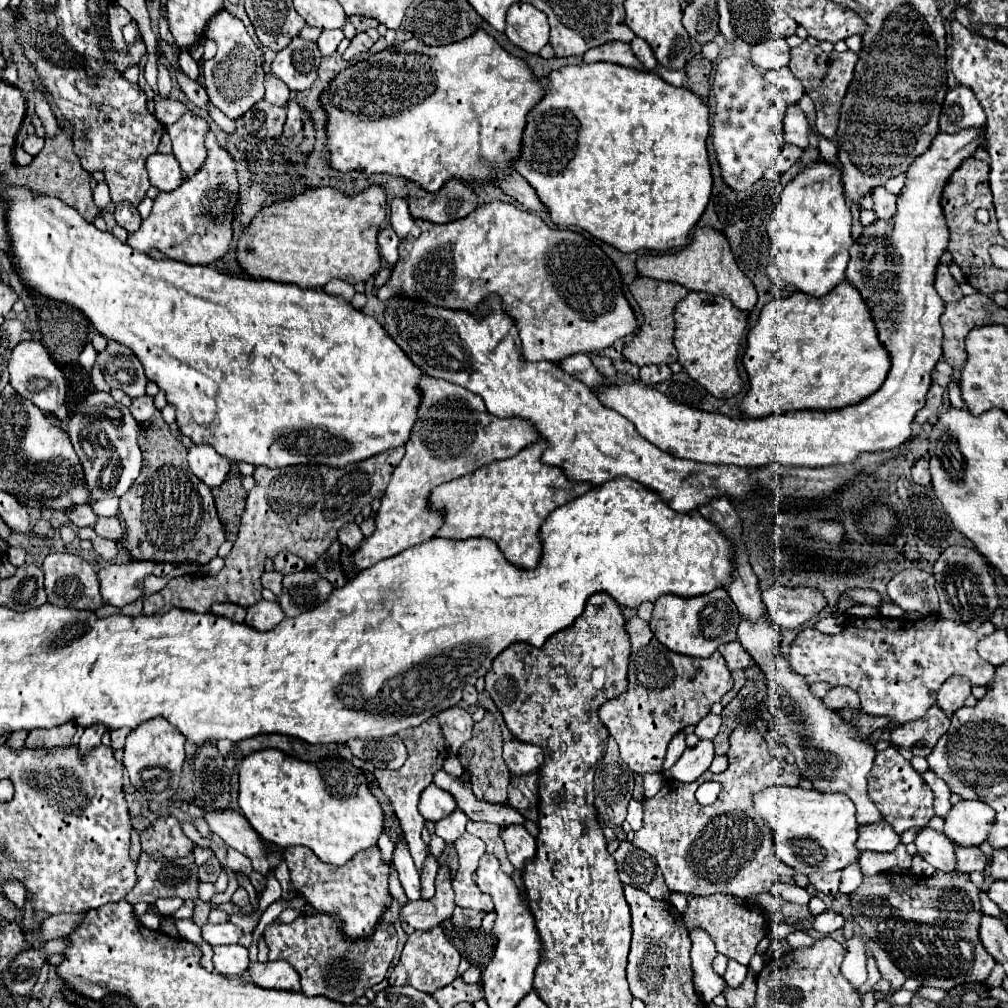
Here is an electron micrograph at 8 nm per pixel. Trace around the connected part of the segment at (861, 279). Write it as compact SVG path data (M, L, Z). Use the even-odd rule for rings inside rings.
M960 130L954 134L940 132L932 140L932 146L906 170L906 186L898 196L898 212L888 220L876 220L862 230L862 236L850 248L850 262L846 268L846 282L850 282L870 306L870 316L876 322L878 338L890 354L890 372L886 382L878 392L862 400L860 404L846 406L840 410L820 412L820 410L798 410L786 414L774 414L766 418L728 418L722 414L710 414L684 404L668 400L662 392L636 384L604 384L594 392L606 408L614 408L630 422L634 422L640 436L658 446L660 450L686 460L706 462L706 464L734 464L742 468L760 468L770 462L784 466L832 466L854 462L862 452L880 452L904 444L912 436L912 420L916 412L924 406L926 392L932 382L932 370L942 356L942 326L940 316L944 312L944 302L934 290L934 270L940 264L940 256L948 246L948 226L942 212L942 190L960 164L974 154L974 150L984 148L984 130Z

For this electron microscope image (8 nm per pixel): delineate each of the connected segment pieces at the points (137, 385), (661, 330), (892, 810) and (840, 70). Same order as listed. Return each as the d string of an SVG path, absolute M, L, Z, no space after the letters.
M108 342L108 346L98 354L96 364L100 366L110 388L120 388L130 398L144 396L148 380L144 376L142 364L126 346L118 342Z
M638 276L630 286L630 292L636 300L636 304L640 306L642 314L644 314L644 322L638 328L638 332L634 334L634 338L624 346L622 354L624 360L636 364L636 366L644 366L644 364L670 364L676 362L678 354L676 348L672 344L674 338L674 318L672 318L672 310L674 306L688 294L686 288L682 288L680 284L672 284L672 282L658 282L658 280L650 280L644 276Z
M894 746L882 752L876 752L874 768L868 774L868 792L876 808L880 810L882 818L898 834L902 834L912 826L926 826L928 820L934 816L934 810L932 810L934 794L930 786L922 780L922 776L910 766L910 762Z
M808 42L800 44L798 48L792 48L792 62L790 70L792 74L802 82L804 92L812 98L816 106L816 132L824 138L834 138L836 126L838 126L838 114L840 114L840 104L846 94L846 86L852 80L854 74L854 64L858 56L850 50L846 52L824 52L820 46L812 46Z

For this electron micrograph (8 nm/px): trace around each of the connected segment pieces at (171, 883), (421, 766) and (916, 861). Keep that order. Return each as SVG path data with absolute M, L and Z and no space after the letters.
M142 852L138 866L136 866L136 874L148 874L140 876L136 886L128 892L126 900L130 904L138 904L138 902L148 902L154 904L158 898L162 896L178 896L182 900L192 900L196 904L196 924L202 926L208 920L208 912L210 912L210 904L202 902L198 896L198 868L194 864L194 856L186 856L186 858L160 858L160 860L152 860L148 854Z
M432 716L430 720L426 720L424 724L416 726L416 728L408 728L408 730L402 730L398 734L402 738L402 742L406 744L408 748L408 758L404 762L404 766L400 770L374 770L374 776L378 780L378 786L380 790L390 798L392 802L392 808L394 808L394 814L398 816L400 820L400 826L402 826L402 832L404 832L404 838L408 842L408 848L410 848L410 854L414 858L414 864L418 870L422 870L422 864L426 860L426 846L420 838L420 832L424 828L424 818L420 816L418 812L418 800L420 800L420 794L426 786L432 784L432 778L434 774L442 768L444 760L446 760L446 746L444 746L444 738L442 738L442 730L438 726L438 718Z
M916 854L912 857L912 872L923 877L930 877L936 869L925 860L919 858L919 856L919 854Z

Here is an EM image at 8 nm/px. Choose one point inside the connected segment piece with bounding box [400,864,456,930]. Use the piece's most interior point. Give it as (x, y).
(423, 914)

